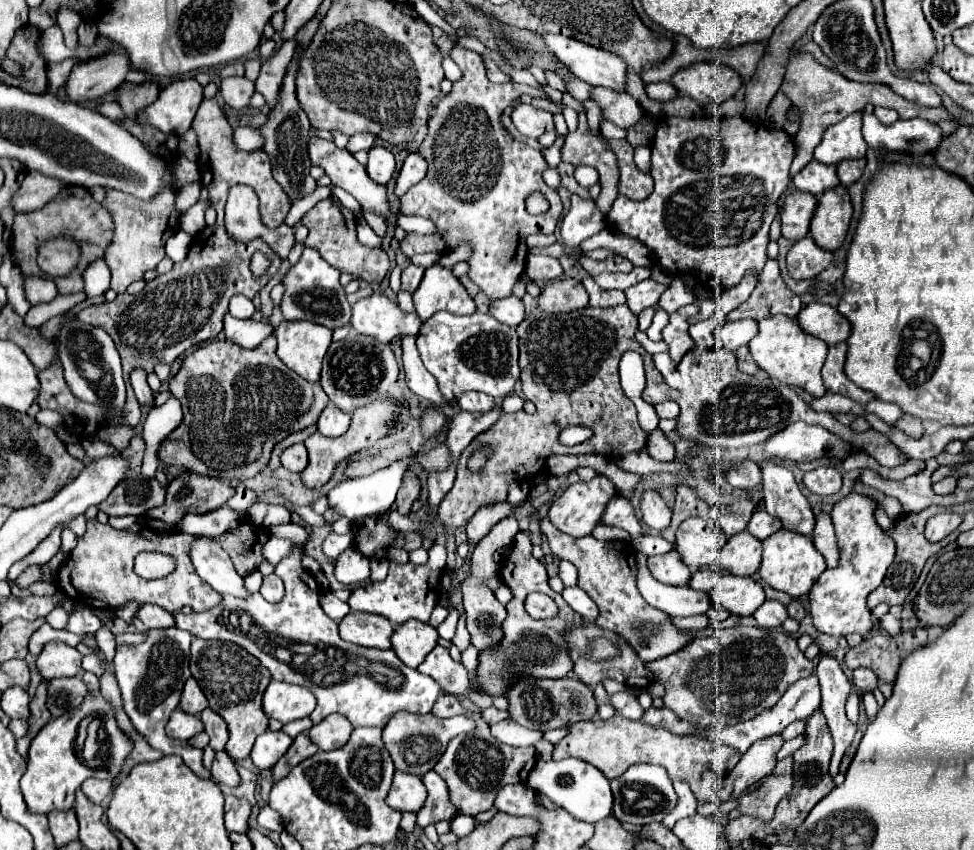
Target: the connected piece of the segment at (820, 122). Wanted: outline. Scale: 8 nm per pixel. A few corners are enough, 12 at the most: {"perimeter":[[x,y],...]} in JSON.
{"perimeter":[[790,55],[782,91],[802,109],[792,173],[812,161],[828,125],[866,103],[900,119],[954,121],[886,85],[846,81],[812,55]]}

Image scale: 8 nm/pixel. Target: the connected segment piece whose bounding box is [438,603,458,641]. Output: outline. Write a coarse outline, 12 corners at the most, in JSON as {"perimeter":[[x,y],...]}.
{"perimeter":[[450,603],[450,617],[438,627],[442,639],[456,633],[458,611]]}

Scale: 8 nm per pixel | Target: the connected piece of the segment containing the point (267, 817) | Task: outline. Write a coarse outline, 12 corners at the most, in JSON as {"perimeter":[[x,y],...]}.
{"perimeter":[[268,805],[260,809],[258,825],[262,829],[278,831],[282,819]]}

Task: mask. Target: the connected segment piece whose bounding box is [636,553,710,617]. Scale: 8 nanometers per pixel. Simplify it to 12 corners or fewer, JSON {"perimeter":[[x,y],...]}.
{"perimeter":[[638,553],[638,589],[656,609],[672,617],[702,615],[710,597],[650,577]]}

